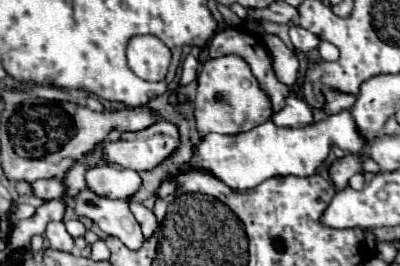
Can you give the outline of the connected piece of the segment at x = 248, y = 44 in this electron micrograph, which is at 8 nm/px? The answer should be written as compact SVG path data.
M219 30L209 44L209 58L219 58L227 54L241 56L249 64L261 90L269 96L273 112L279 112L285 106L285 98L289 96L291 88L279 82L279 78L275 76L273 58L267 46L263 42L255 42L253 36L241 30L235 30L235 32Z

